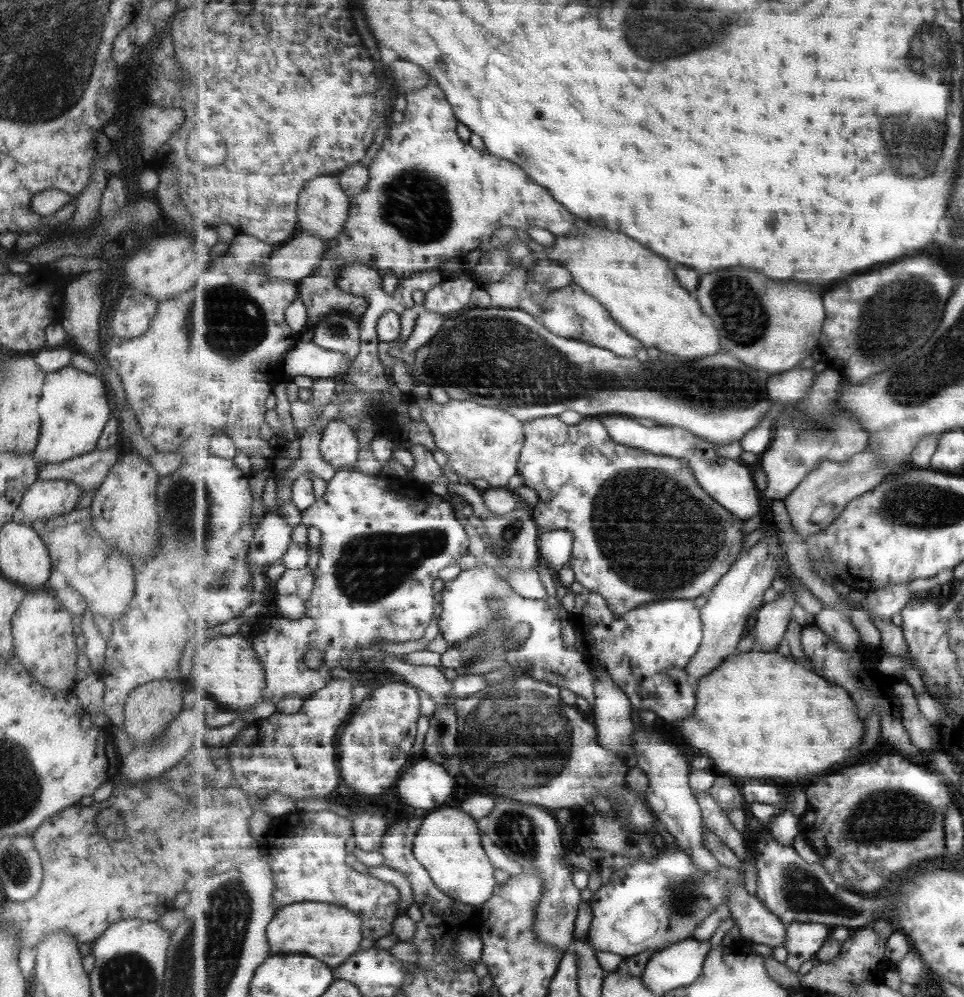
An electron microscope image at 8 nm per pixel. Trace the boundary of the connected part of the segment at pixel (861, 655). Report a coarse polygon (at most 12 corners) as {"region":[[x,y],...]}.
{"region":[[817,624],[801,631],[817,674],[845,690],[881,740],[919,758],[897,700],[894,675],[879,672],[880,646],[847,650]]}

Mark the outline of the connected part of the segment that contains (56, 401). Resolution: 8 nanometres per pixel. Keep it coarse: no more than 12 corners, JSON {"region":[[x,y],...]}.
{"region":[[45,373],[32,454],[93,451],[113,414],[99,374]]}

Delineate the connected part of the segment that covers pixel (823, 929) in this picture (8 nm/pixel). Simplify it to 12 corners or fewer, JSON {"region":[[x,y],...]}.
{"region":[[816,922],[787,927],[785,964],[793,974],[816,957],[832,927]]}

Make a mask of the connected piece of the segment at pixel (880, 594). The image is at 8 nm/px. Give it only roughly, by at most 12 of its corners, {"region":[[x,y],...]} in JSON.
{"region":[[907,583],[867,593],[859,605],[891,622],[911,602]]}

